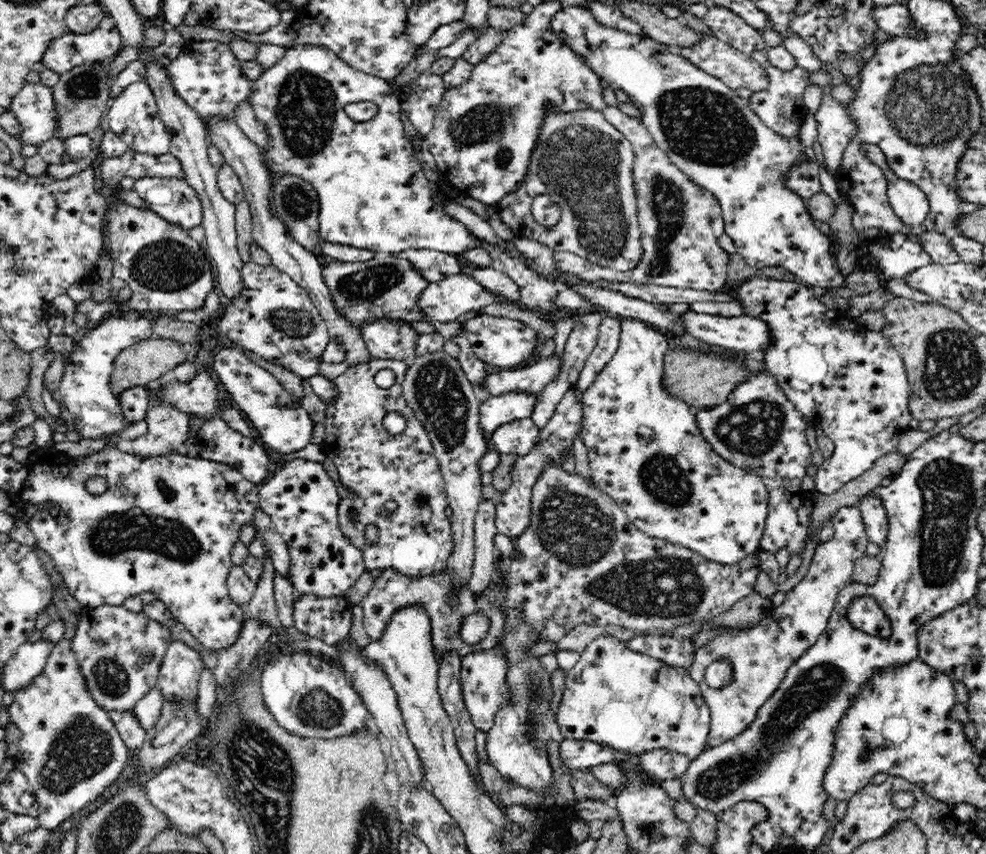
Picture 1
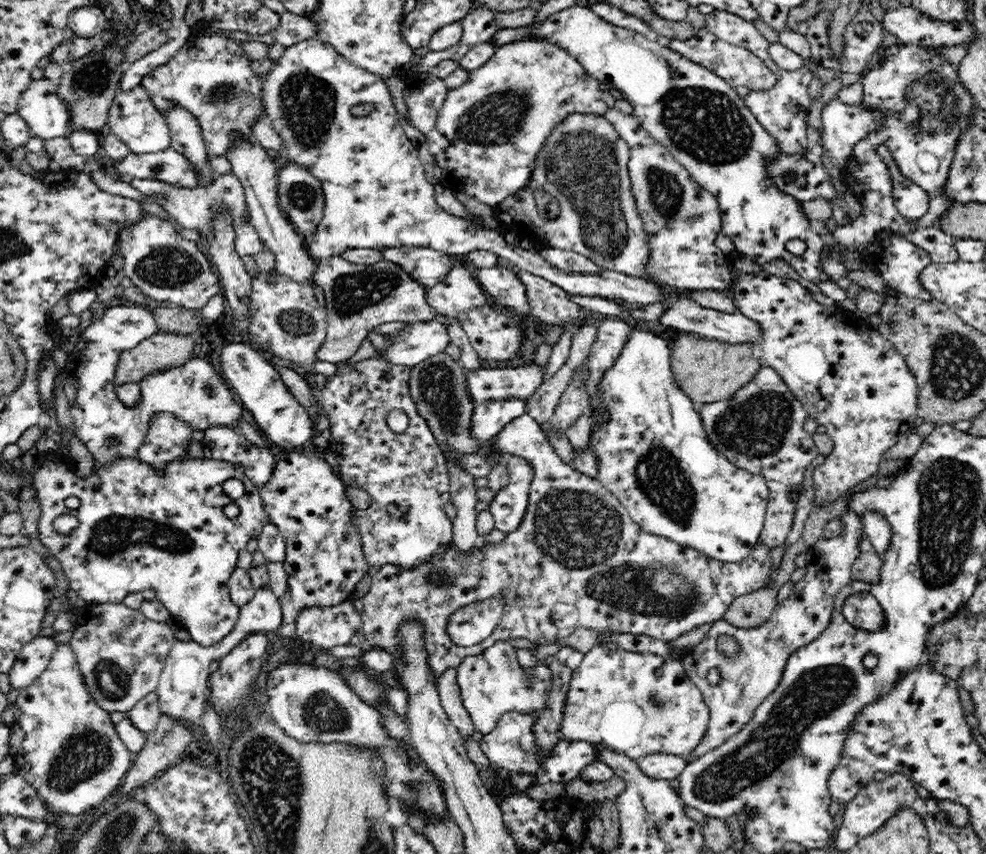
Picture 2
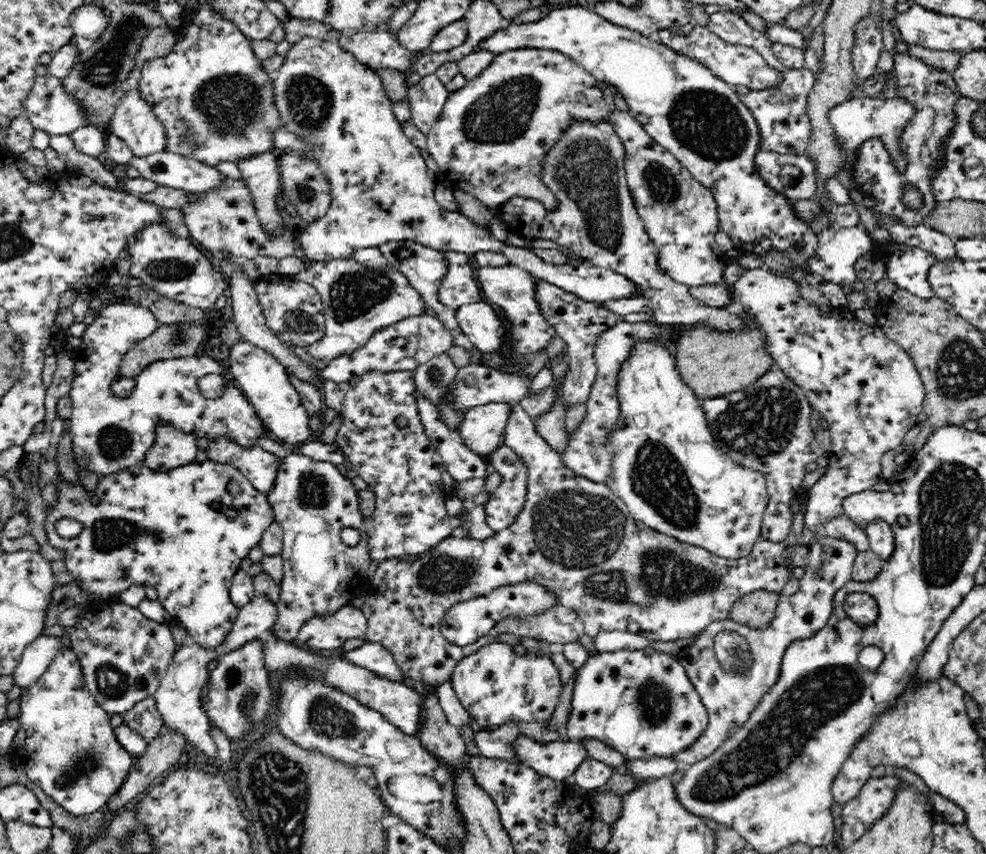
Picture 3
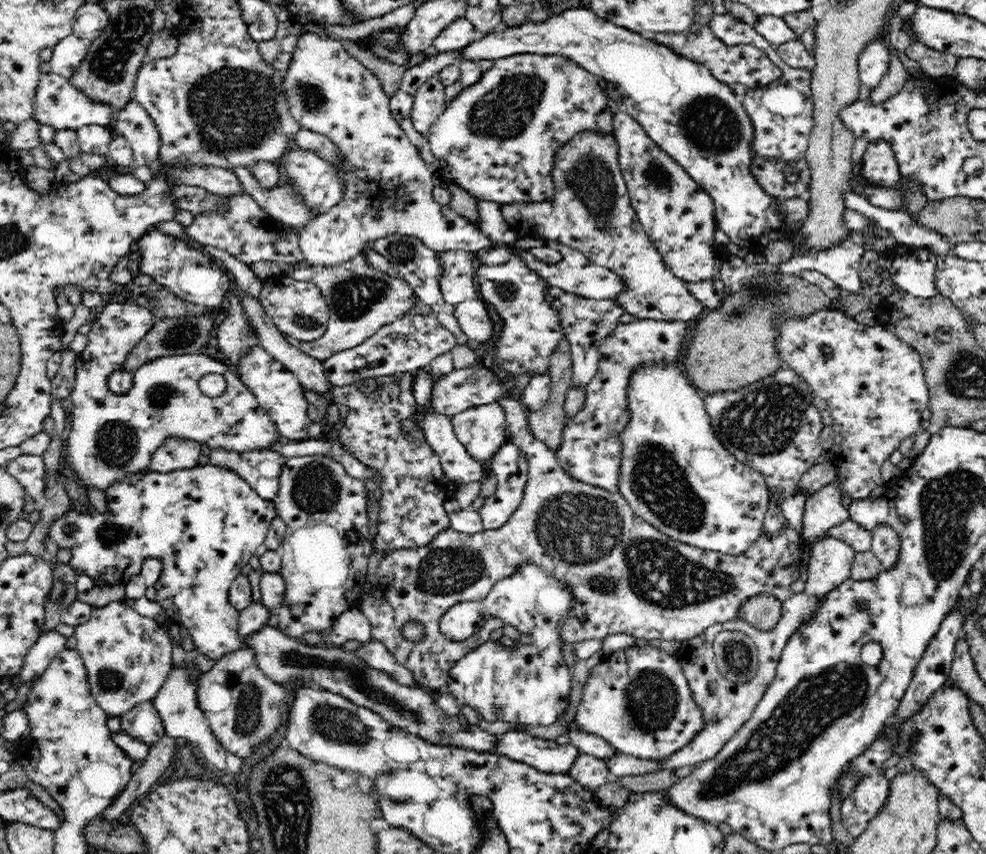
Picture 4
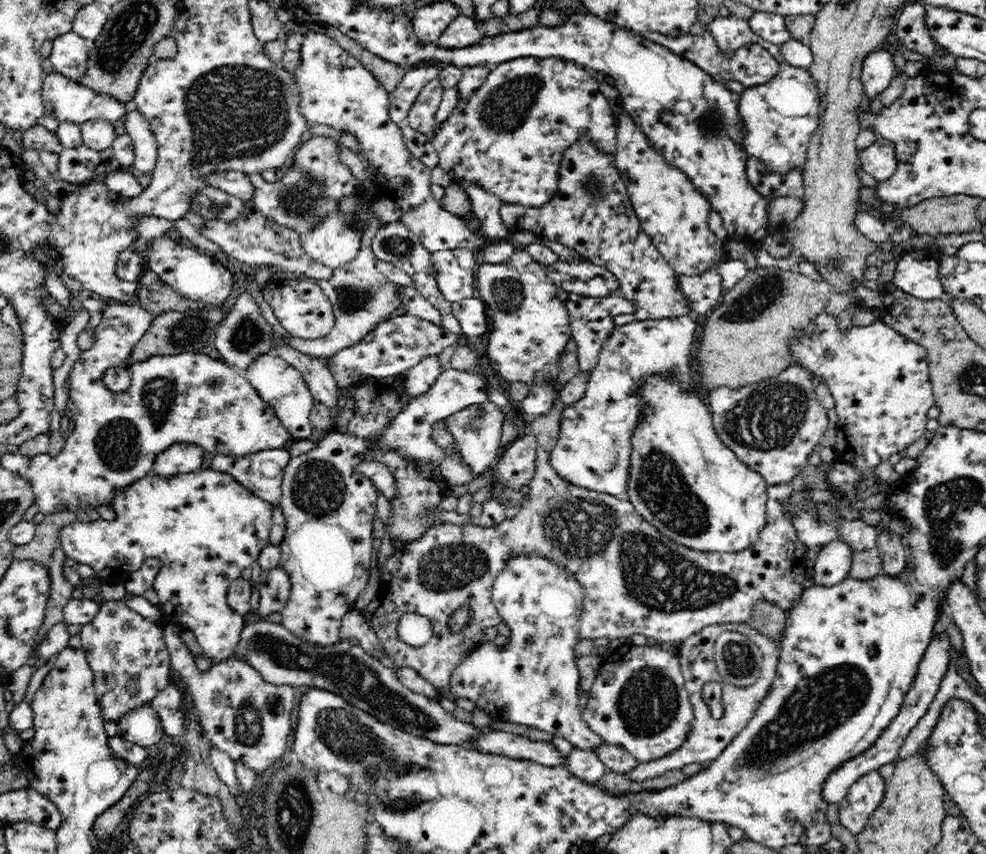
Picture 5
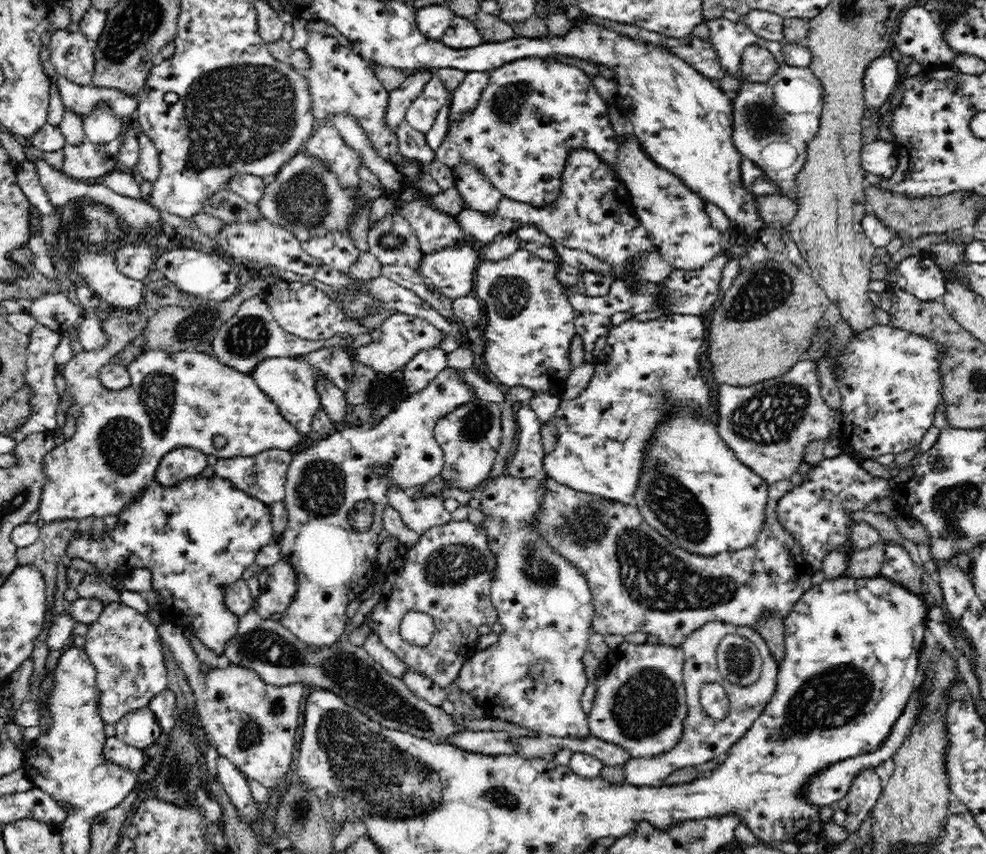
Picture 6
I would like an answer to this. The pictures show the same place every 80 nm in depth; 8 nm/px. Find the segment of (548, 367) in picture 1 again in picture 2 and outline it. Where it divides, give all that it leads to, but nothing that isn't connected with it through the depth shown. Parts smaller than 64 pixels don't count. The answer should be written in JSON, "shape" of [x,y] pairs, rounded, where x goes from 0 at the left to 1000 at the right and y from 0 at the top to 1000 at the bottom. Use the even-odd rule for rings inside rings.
{"shape":[[[553,429],[474,433],[475,460],[482,474],[513,466],[534,467],[554,445]]]}

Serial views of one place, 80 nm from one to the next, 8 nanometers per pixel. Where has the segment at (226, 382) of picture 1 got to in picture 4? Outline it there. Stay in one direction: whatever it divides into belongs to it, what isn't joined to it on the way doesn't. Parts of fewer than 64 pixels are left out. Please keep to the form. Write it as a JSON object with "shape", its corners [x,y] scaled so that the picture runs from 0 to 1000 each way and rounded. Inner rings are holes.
{"shape":[[[265,405],[252,407],[251,412],[247,412],[245,419],[241,423],[243,423],[243,429],[241,429],[239,436],[243,433],[243,446],[254,456],[258,466],[262,467],[262,475],[266,477],[266,480],[274,486],[274,491],[278,493],[278,499],[282,500],[282,508],[284,508],[285,515],[289,518],[293,515],[309,516],[313,513],[312,500],[315,496],[315,492],[313,491],[312,470],[308,465],[309,454],[301,445],[301,441]]]}

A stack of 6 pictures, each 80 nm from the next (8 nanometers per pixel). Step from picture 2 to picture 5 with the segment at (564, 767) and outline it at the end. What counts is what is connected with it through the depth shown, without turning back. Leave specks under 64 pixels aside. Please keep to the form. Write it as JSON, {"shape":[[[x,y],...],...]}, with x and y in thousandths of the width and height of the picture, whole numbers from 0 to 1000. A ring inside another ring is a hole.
{"shape":[[[496,855],[489,859],[485,874],[475,874],[475,876],[483,876],[487,881],[501,882],[520,889],[542,891],[552,898],[568,898],[572,897],[573,892],[560,869],[538,867],[532,862],[511,856]]]}

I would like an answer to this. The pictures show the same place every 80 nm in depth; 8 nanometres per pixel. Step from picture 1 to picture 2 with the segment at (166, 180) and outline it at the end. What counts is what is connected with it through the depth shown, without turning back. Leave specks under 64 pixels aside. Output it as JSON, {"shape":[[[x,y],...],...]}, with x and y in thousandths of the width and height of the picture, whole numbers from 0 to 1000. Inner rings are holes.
{"shape":[[[233,203],[219,206],[217,211],[207,220],[189,220],[186,217],[168,215],[162,211],[137,208],[131,217],[134,227],[142,225],[148,230],[156,231],[156,237],[165,242],[168,248],[177,255],[177,262],[191,269],[199,269],[205,276],[205,288],[210,288],[216,269],[215,253],[221,246],[221,241],[228,241],[237,259],[239,279],[237,279],[238,294],[245,300],[257,300],[262,295],[272,294],[270,286],[264,282],[261,270],[255,262],[254,249],[248,235],[248,222],[243,210]]]}

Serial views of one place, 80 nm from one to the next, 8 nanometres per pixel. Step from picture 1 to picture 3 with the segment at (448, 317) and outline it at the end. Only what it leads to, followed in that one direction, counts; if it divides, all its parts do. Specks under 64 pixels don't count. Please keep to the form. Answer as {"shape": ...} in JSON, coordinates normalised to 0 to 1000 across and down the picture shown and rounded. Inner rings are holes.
{"shape":[[[462,294],[449,299],[454,304],[454,314],[444,337],[444,351],[448,358],[462,365],[472,356],[493,351],[487,344],[478,299]]]}

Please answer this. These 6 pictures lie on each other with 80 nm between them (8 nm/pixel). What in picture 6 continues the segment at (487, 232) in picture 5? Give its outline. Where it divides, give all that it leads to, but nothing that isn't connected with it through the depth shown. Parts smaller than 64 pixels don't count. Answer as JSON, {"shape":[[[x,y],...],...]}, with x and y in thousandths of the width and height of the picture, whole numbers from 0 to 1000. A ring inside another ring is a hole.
{"shape":[[[467,194],[457,199],[461,219],[470,234],[470,244],[487,247],[490,253],[499,253],[509,234],[509,226],[481,196]]]}

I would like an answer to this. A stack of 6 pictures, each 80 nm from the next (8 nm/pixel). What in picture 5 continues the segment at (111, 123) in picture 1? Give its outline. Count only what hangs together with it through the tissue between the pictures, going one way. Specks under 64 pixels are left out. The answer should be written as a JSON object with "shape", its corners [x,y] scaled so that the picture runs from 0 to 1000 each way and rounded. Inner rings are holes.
{"shape":[[[134,123],[121,148],[122,153],[127,155],[135,163],[137,190],[134,198],[147,205],[155,204],[159,190],[159,167],[150,142]]]}

